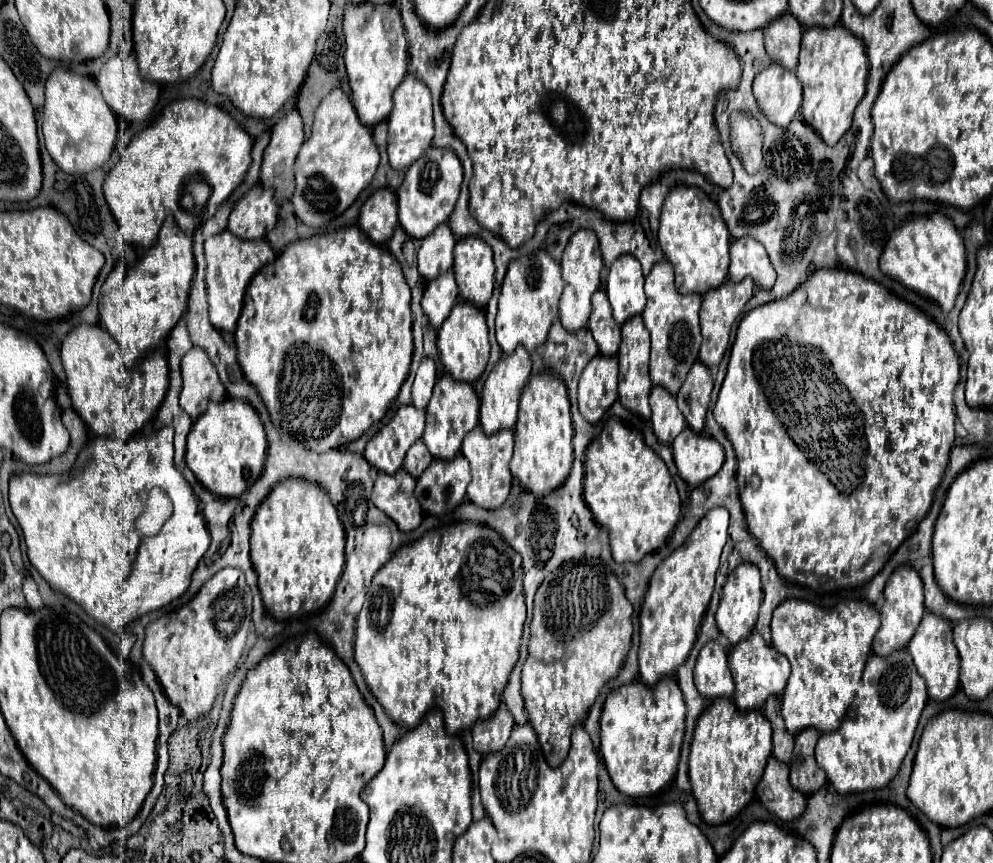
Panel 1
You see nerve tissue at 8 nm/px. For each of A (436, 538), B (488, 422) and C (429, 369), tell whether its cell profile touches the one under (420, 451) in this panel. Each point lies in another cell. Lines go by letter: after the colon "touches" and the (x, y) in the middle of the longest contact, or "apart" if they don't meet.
A: apart
B: apart
C: apart

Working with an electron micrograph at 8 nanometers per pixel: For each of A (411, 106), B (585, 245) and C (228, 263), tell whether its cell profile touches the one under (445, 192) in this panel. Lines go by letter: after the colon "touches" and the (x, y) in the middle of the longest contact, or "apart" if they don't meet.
A: touches (418, 157)
B: apart
C: apart

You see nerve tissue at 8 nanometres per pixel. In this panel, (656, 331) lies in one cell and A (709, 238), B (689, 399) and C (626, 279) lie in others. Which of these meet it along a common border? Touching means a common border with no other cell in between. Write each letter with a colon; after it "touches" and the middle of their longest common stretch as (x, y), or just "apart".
A: touches (675, 284)
B: touches (686, 376)
C: touches (645, 295)

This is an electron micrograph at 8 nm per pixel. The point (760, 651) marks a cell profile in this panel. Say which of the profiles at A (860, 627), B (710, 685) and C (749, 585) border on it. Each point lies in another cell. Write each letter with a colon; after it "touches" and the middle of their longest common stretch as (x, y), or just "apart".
A: touches (787, 661)
B: touches (730, 672)
C: touches (744, 637)

